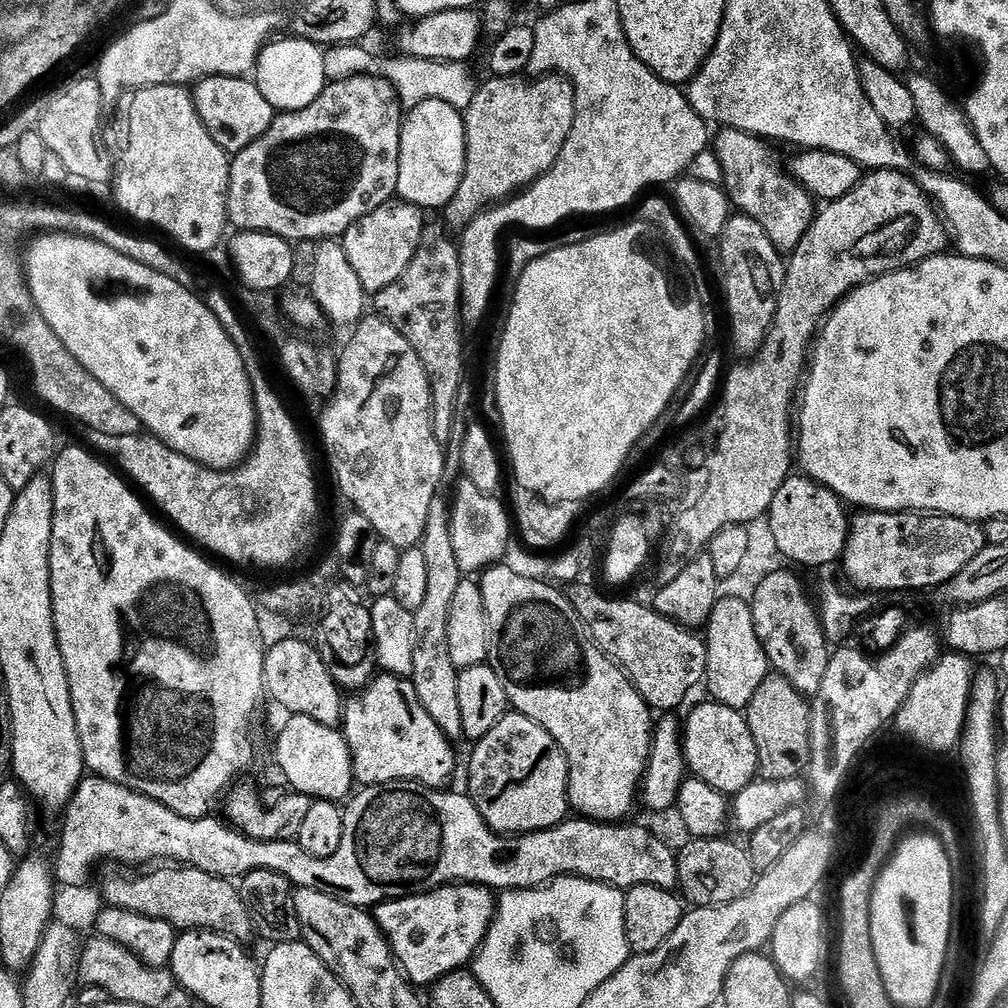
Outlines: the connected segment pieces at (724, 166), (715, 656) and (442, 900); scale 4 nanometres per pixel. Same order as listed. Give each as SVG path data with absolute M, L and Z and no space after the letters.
M724 128L714 136L714 152L720 163L720 172L724 175L723 187L728 199L737 213L754 218L762 230L770 236L770 242L782 254L790 254L802 242L810 230L818 211L814 197L803 184L791 175L783 176L776 160L772 157L769 141L751 136L737 128Z
M721 595L706 625L706 643L708 646L708 675L706 689L713 701L731 708L747 709L754 698L754 690L770 675L768 655L758 642L754 630L752 606L740 596Z
M447 884L433 892L377 904L374 915L405 976L413 985L431 986L447 972L463 969L475 961L496 919L498 900L492 896L493 889L483 884Z

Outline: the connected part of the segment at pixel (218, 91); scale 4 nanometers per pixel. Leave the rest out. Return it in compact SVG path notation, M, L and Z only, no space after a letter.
M211 76L205 80L196 81L191 89L192 101L206 126L206 130L222 146L222 150L235 154L246 150L254 143L277 118L276 109L262 98L262 90L258 90L255 79L243 76Z

